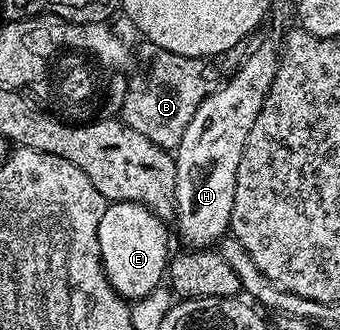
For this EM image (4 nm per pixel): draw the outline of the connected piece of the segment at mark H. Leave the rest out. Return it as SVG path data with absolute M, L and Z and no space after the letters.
M267 39L264 43L259 43L247 55L247 60L236 69L231 75L228 83L223 83L214 88L210 95L204 97L199 102L197 113L193 113L193 117L189 121L189 125L185 129L185 133L181 137L178 147L174 148L173 158L175 160L175 213L173 216L173 227L179 230L179 235L183 238L182 246L187 249L207 249L212 245L218 244L219 240L228 234L231 226L231 214L233 213L233 193L237 189L237 165L241 165L241 153L245 149L245 141L249 137L249 129L253 129L253 121L257 121L257 113L261 109L261 105L265 101L265 97L269 93L269 89L273 85L273 77L279 68L280 48L271 39Z

